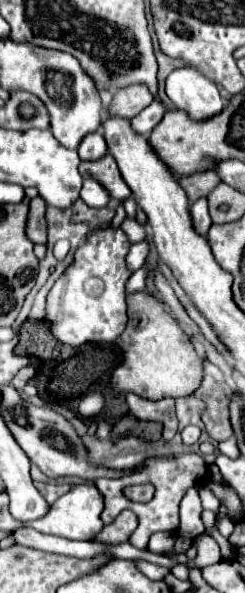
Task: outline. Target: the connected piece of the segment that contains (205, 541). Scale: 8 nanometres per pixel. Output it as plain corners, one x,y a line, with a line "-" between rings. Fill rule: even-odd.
199,535
193,539
195,541
195,547
197,547
197,557
193,561
187,561
187,557
179,557
179,563
189,563
189,565
195,565
195,567
207,567
211,563
217,563
221,557
221,551
219,551
219,545
215,539
211,539
209,535

